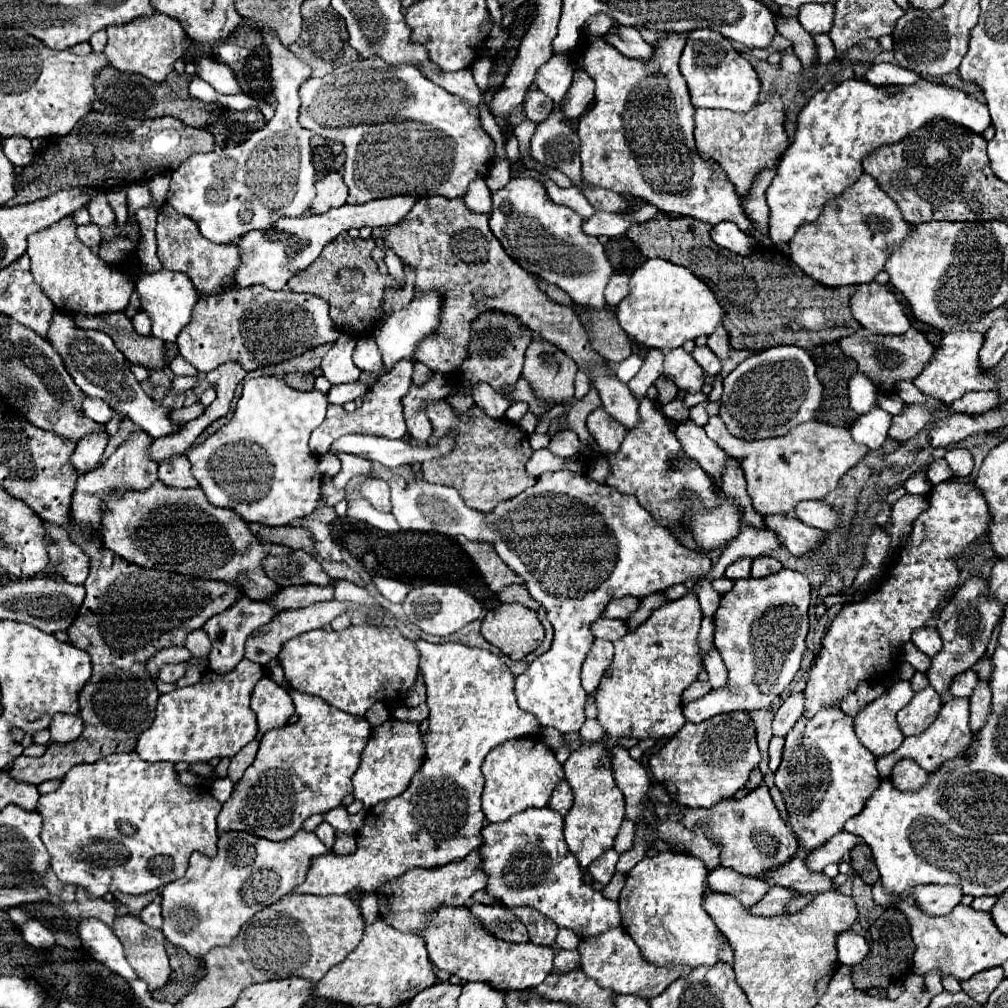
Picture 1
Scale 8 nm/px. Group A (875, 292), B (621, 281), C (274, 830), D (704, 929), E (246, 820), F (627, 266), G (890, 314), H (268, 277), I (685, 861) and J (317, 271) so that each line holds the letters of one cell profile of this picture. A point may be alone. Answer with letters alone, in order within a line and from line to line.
A G
B
C E
D I
F
H
J

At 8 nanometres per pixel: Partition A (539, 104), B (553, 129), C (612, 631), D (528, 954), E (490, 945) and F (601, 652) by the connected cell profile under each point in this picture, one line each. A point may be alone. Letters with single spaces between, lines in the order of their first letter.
A
B
C
D E
F

